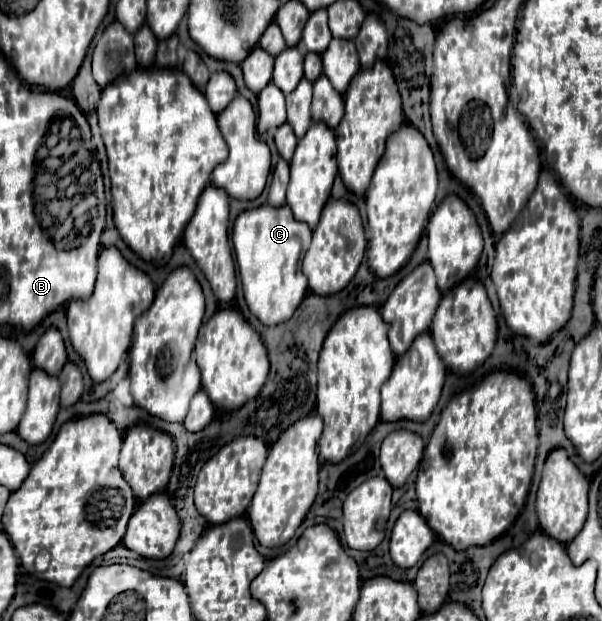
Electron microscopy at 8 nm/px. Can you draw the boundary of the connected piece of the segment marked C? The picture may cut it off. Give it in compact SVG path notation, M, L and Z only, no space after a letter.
M263 203L255 209L241 211L233 223L233 247L237 255L239 275L249 311L263 325L277 325L295 313L301 299L307 295L307 279L299 269L299 260L312 240L312 230L297 221L287 205L273 209Z

